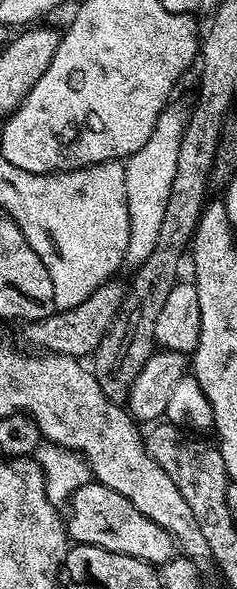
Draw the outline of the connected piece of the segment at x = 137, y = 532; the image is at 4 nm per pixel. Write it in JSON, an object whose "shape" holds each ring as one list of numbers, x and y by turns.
{"shape":[[90,480,71,496,67,507,67,529,74,543,135,556,135,560,149,562,158,568,175,557,175,540,168,532,155,524,155,520,147,520,147,516,143,516,127,496,119,496,119,492,96,480]]}

